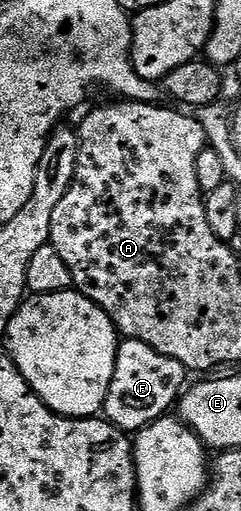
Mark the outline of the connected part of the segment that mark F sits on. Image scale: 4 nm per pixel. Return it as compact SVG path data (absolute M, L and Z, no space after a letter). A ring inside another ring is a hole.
M124 339L116 349L114 377L106 393L103 418L120 431L135 433L155 419L165 418L168 411L177 406L178 400L189 382L190 372L184 364L168 355L158 353L150 345L137 339ZM185 382L185 383L184 383Z

